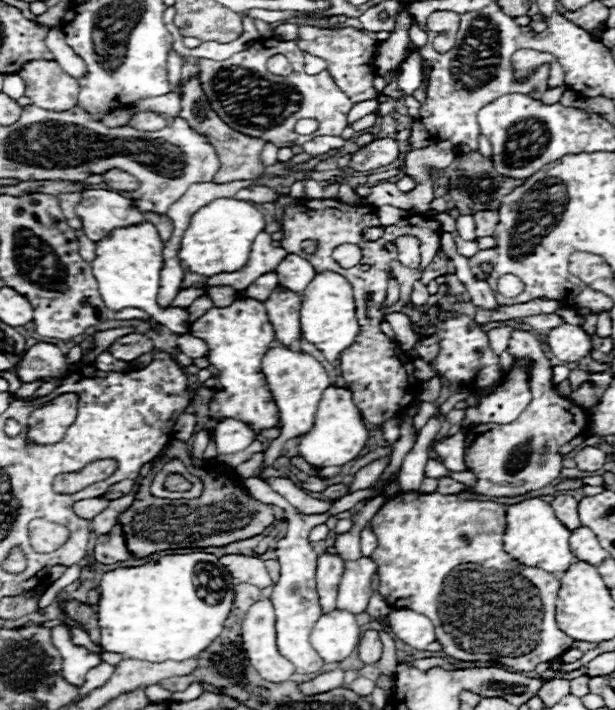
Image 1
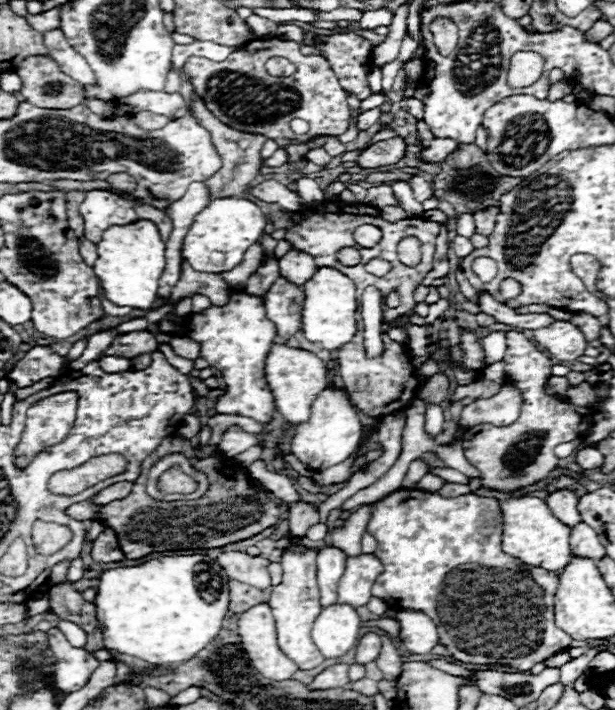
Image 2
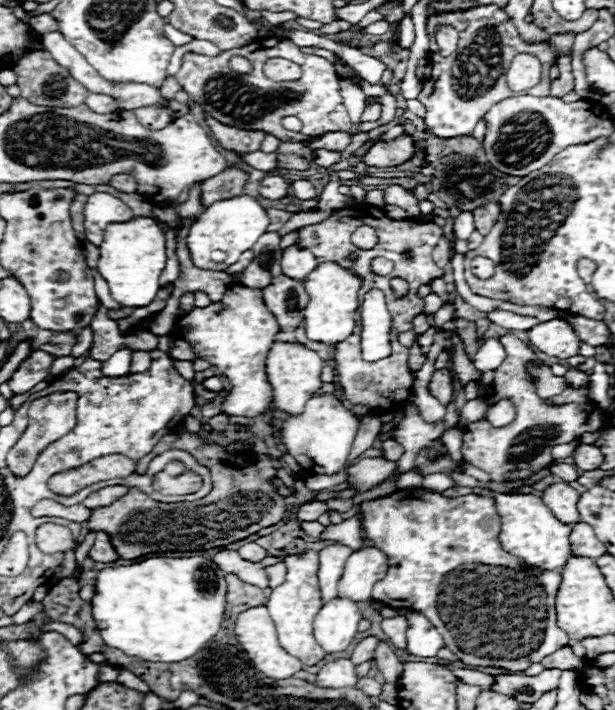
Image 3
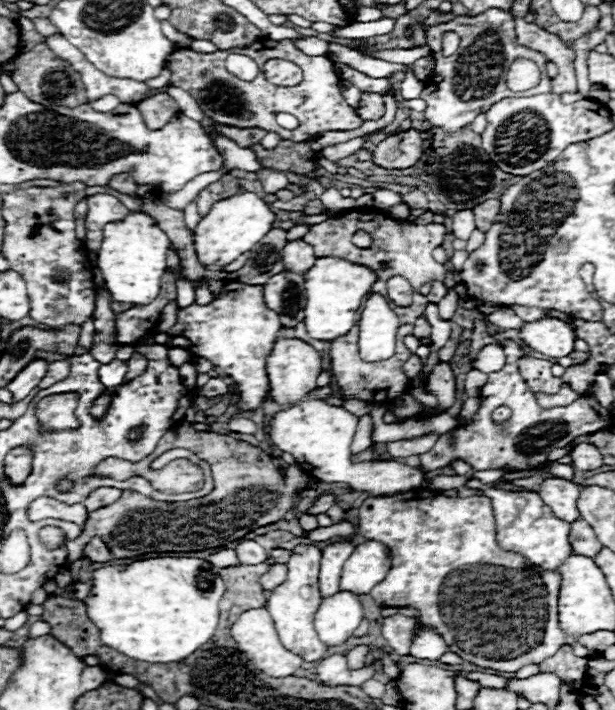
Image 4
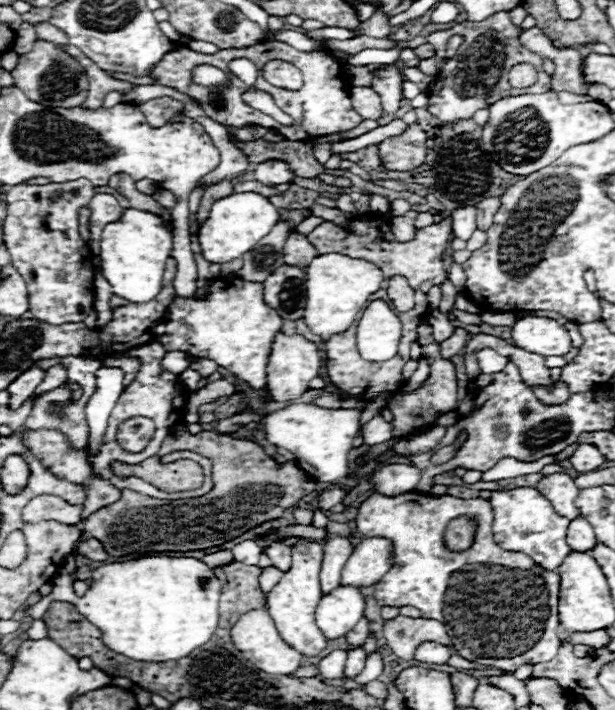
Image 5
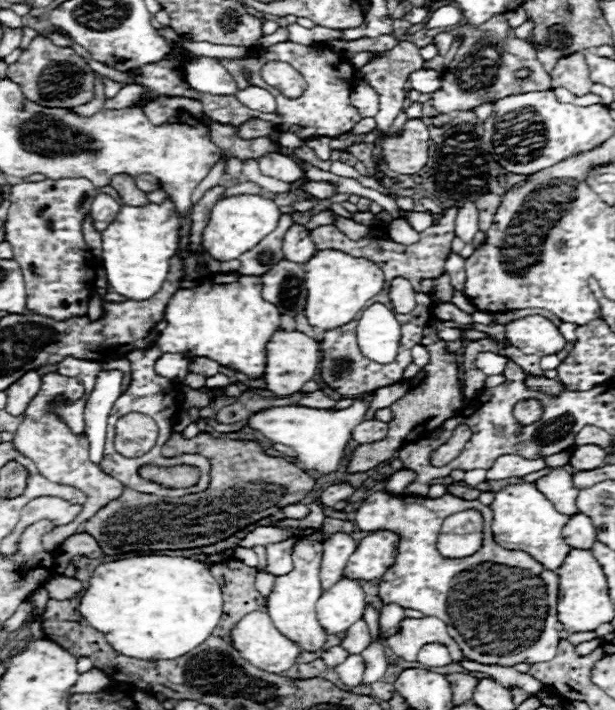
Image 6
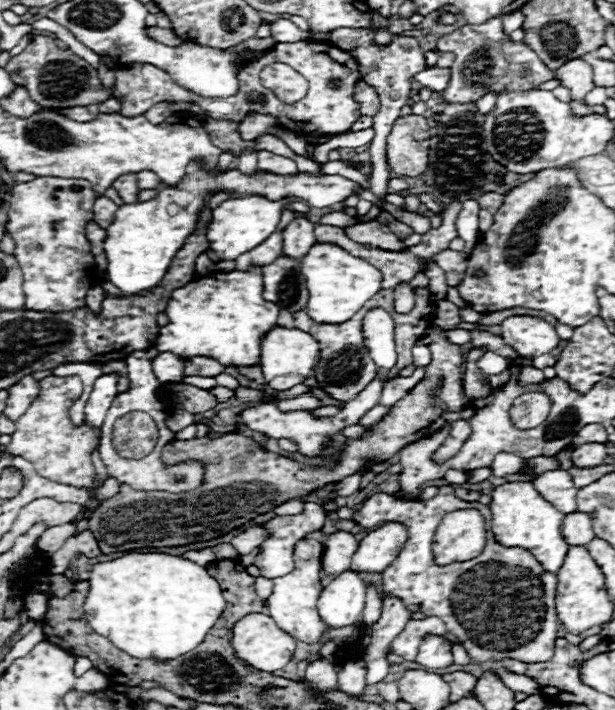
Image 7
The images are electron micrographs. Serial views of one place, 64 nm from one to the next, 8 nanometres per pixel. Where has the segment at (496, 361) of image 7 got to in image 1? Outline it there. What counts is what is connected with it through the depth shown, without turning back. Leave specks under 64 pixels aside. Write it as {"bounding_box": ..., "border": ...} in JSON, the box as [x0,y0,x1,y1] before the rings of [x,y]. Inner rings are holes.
{"bounding_box":[490,326,514,354],"border":[[[502,326],[502,328],[492,328],[492,330],[490,330],[490,344],[492,344],[492,348],[494,348],[498,354],[508,348],[508,340],[510,340],[512,332],[514,332],[512,326]]]}

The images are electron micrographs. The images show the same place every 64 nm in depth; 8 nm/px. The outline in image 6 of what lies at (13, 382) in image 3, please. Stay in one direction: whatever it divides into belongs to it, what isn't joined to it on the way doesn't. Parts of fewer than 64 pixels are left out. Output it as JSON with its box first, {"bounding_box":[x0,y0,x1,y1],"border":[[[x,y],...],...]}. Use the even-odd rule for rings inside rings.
{"bounding_box":[6,372,42,416],"border":[[[26,372],[26,376],[18,378],[8,390],[8,404],[6,404],[6,410],[12,414],[12,416],[18,416],[26,410],[26,406],[30,404],[30,400],[36,396],[36,392],[40,390],[40,384],[42,384],[42,376],[38,372]]]}

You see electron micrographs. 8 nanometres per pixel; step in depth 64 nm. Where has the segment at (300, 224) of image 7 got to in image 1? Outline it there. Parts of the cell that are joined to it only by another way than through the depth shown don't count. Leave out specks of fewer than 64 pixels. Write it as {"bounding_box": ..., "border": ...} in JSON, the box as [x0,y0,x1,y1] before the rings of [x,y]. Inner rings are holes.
{"bounding_box":[276,254,316,294],"border":[[[288,254],[276,268],[278,274],[278,282],[282,288],[302,294],[306,290],[306,286],[310,284],[310,280],[316,276],[312,264],[296,254]]]}

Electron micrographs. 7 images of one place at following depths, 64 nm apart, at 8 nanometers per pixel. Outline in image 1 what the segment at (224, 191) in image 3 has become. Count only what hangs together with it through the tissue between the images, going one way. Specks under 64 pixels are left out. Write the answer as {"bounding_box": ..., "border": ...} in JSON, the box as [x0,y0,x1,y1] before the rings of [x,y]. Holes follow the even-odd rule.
{"bounding_box":[178,74,264,184],"border":[[[194,74],[182,90],[178,90],[180,94],[180,104],[182,104],[182,110],[180,110],[180,118],[184,118],[190,128],[198,134],[204,134],[210,144],[216,148],[216,154],[222,162],[222,168],[218,174],[216,174],[216,184],[224,184],[224,182],[232,182],[232,180],[248,180],[248,178],[256,178],[264,172],[264,166],[260,164],[258,160],[258,154],[264,146],[264,140],[252,140],[250,136],[242,136],[238,132],[234,132],[228,124],[224,124],[218,114],[210,108],[208,100],[206,100],[206,94],[202,92],[202,86],[200,86],[200,78],[198,74]]]}

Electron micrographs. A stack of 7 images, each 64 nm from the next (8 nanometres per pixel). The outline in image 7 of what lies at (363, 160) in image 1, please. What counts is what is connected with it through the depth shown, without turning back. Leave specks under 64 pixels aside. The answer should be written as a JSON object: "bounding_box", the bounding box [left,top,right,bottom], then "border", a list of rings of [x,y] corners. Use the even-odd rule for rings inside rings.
{"bounding_box":[388,116,430,176],"border":[[[404,116],[394,122],[388,136],[388,168],[398,176],[418,176],[428,164],[430,128],[424,116]]]}

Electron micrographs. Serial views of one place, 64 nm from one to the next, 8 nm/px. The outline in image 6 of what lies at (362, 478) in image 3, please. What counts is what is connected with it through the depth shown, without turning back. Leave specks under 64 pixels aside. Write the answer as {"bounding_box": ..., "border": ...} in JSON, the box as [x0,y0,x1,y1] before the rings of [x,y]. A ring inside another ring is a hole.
{"bounding_box":[248,396,414,494],"border":[[[370,396],[354,400],[350,408],[344,410],[322,410],[322,408],[306,408],[306,406],[280,406],[268,408],[248,418],[248,426],[260,430],[270,442],[290,446],[296,452],[298,464],[306,470],[316,472],[318,476],[330,476],[342,468],[344,450],[352,440],[352,430],[360,422],[364,422],[364,412],[370,406]],[[396,470],[394,474],[390,474],[390,478],[386,480],[386,490],[388,494],[404,494],[404,490],[414,482],[414,472],[412,470]]]}

